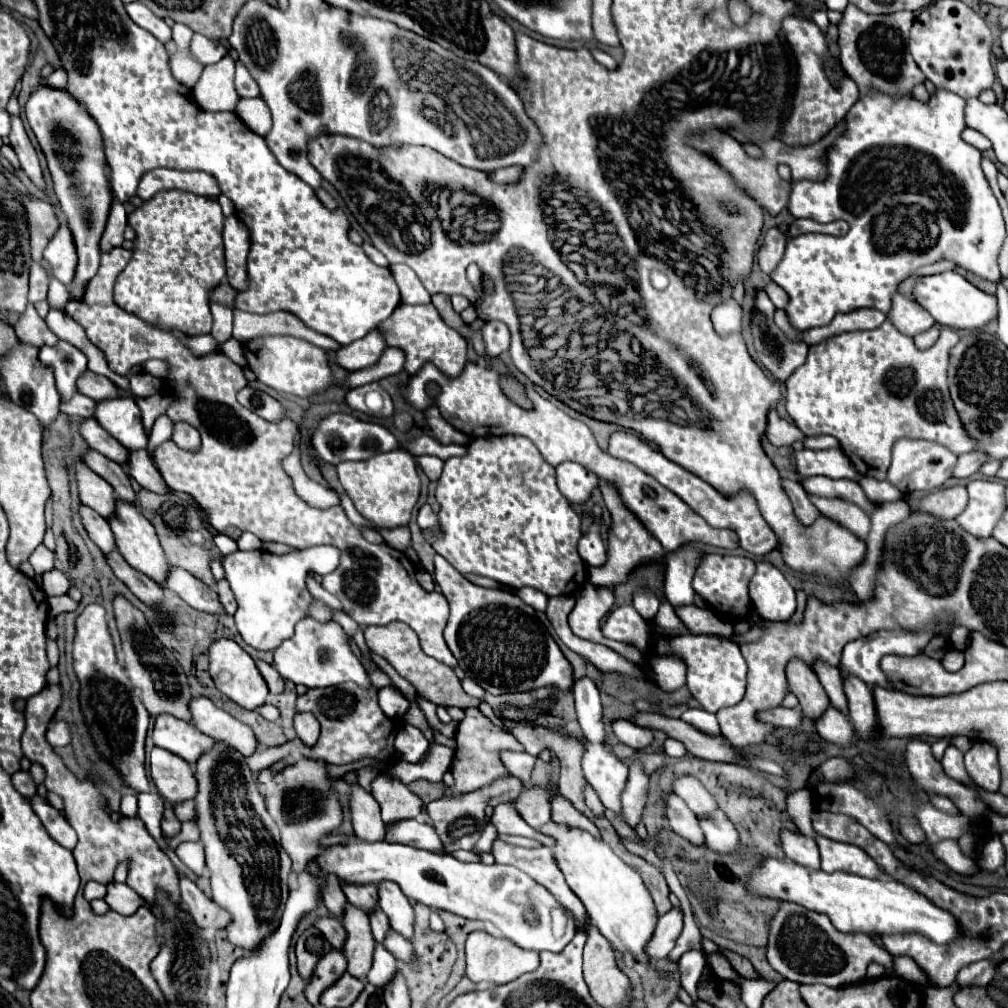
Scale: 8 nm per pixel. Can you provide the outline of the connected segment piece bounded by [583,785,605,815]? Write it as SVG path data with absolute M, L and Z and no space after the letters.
M585 787L585 791L583 791L583 797L585 797L585 803L587 803L587 807L595 813L595 815L603 815L603 803L599 801L599 797L597 797L597 793L593 791L593 787Z

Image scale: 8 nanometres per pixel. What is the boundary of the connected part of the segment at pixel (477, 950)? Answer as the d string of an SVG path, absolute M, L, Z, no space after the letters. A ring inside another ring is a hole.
M473 931L467 939L467 947L465 947L465 957L467 957L467 969L465 975L473 981L473 983L481 983L481 981L491 981L495 985L503 985L509 983L517 977L521 977L523 973L531 973L539 967L539 955L533 951L523 951L521 947L517 947L511 941L487 935L483 931Z

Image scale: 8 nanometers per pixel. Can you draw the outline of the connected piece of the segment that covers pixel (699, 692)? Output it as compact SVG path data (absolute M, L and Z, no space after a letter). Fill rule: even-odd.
M681 635L681 637L657 637L655 639L655 653L679 653L687 665L687 687L693 699L709 711L717 713L721 707L737 705L745 695L747 685L747 665L741 654L739 645L715 639L715 637L695 637L695 635Z

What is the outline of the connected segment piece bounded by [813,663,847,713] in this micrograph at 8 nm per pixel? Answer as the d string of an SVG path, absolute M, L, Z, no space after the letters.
M815 663L813 665L813 671L817 673L827 697L831 699L831 703L847 713L847 699L845 699L845 693L843 693L843 679L841 679L841 673L837 667L829 667L829 663Z

